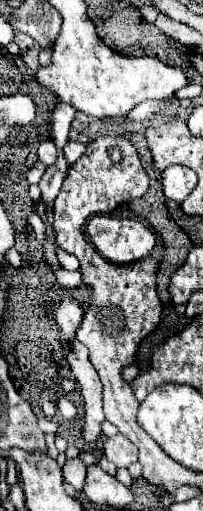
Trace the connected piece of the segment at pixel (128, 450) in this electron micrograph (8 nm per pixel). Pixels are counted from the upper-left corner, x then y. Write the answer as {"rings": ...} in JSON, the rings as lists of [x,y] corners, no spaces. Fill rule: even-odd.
{"rings":[[[123,434],[107,438],[105,446],[103,446],[103,454],[117,468],[127,468],[129,464],[137,462],[137,448]]]}

